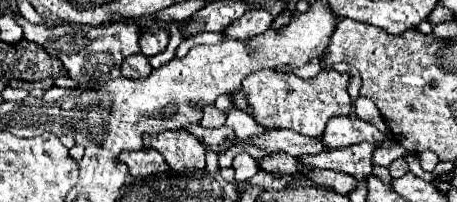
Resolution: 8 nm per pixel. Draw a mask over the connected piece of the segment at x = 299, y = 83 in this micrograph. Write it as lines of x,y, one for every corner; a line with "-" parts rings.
273,69
257,71
243,81
243,91
233,95
233,101
239,109
247,111
247,105
253,109
253,117
267,129
293,129
301,135
321,137
325,125
335,115
349,115
351,97
347,93
349,77
337,71
319,71
313,79
299,79
295,75
277,73

